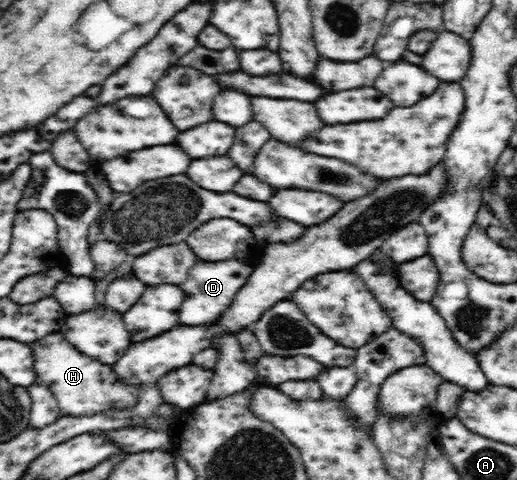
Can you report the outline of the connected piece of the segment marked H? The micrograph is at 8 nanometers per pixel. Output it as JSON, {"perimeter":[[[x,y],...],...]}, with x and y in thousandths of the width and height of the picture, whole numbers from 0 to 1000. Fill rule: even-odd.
{"perimeter":[[[93,696],[89,704],[62,713],[66,769],[74,800],[97,810],[108,829],[116,860],[124,867],[174,867],[201,856],[257,852],[267,842],[275,813],[294,806],[286,800],[242,800],[226,792],[221,763],[195,758],[159,733],[147,731],[116,696]]]}

